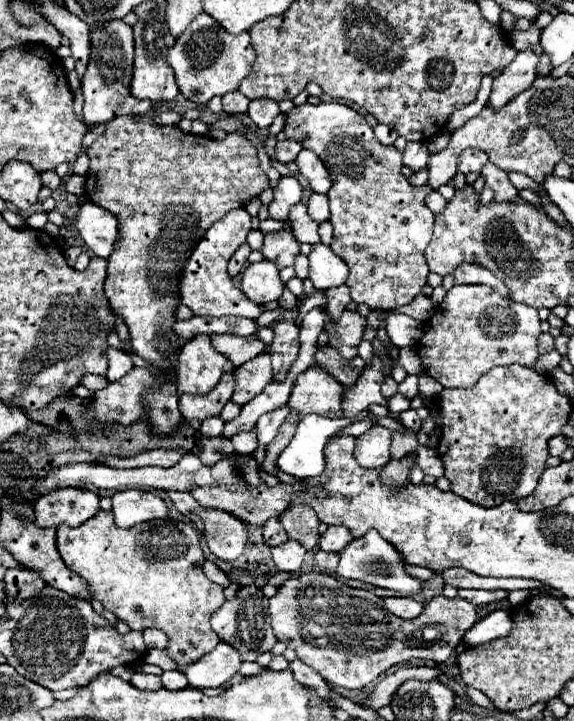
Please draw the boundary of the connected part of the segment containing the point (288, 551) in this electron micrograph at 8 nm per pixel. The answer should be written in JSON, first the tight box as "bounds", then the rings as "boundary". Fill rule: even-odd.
{"bounds":[271,540,305,572],"boundary":[[[287,540],[287,542],[271,548],[271,556],[273,556],[273,562],[279,572],[297,572],[303,564],[305,548],[295,540]]]}

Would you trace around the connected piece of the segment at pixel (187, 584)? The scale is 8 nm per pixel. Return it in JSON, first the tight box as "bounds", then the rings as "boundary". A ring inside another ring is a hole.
{"bounds":[57,512,225,666],"boundary":[[[97,512],[95,518],[87,520],[83,526],[69,528],[63,524],[57,530],[57,550],[67,568],[77,572],[89,586],[89,592],[99,600],[109,612],[129,624],[131,630],[143,632],[147,628],[161,628],[169,636],[167,654],[179,664],[187,666],[197,662],[207,650],[213,650],[221,640],[211,630],[211,614],[225,602],[223,588],[207,580],[203,574],[203,550],[199,548],[199,534],[187,522],[145,522],[131,528],[119,528],[113,522],[113,514]]]}

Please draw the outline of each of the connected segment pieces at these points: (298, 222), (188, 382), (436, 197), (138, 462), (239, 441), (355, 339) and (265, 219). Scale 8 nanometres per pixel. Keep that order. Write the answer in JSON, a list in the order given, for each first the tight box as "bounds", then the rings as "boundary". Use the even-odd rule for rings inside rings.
[{"bounds":[289,204,319,244],"boundary":[[[295,204],[289,210],[289,222],[293,228],[293,236],[299,242],[307,242],[307,244],[317,244],[319,242],[319,224],[309,216],[307,206],[305,204]]]},{"bounds":[175,336,229,394],"boundary":[[[209,336],[193,338],[179,352],[175,374],[177,390],[187,394],[207,394],[227,370],[229,360],[217,352]]]},{"bounds":[425,190,445,214],"boundary":[[[433,190],[425,200],[427,200],[427,206],[433,214],[437,214],[437,212],[441,212],[441,208],[445,208],[445,198],[437,190]]]},{"bounds":[103,448,187,468],"boundary":[[[169,448],[169,450],[149,450],[145,454],[133,456],[133,458],[109,458],[105,456],[103,462],[113,468],[145,468],[145,466],[161,466],[161,468],[173,468],[183,456],[187,454],[185,448]]]},{"bounds":[231,428,257,454],"boundary":[[[253,428],[249,432],[240,432],[231,438],[231,442],[235,446],[235,452],[251,454],[257,448],[257,428]]]},{"bounds":[325,310,367,360],"boundary":[[[345,310],[345,314],[337,324],[333,324],[331,320],[325,324],[325,330],[329,334],[329,344],[337,348],[345,360],[353,360],[357,356],[357,346],[363,340],[365,326],[367,322],[363,316]]]},{"bounds":[259,206,285,234],"boundary":[[[265,206],[259,210],[259,222],[261,222],[259,230],[261,230],[263,234],[277,232],[277,230],[283,230],[283,226],[285,226],[283,222],[277,222],[277,220],[273,220],[273,218],[269,216],[269,212],[267,212],[267,208],[265,208]]]}]

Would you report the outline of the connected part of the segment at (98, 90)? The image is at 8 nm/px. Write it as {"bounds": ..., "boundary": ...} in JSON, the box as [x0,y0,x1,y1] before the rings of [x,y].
{"bounds":[81,20,151,126],"boundary":[[[109,20],[91,32],[91,58],[87,72],[81,78],[81,90],[85,96],[83,116],[85,122],[95,126],[111,122],[121,114],[145,116],[151,110],[149,100],[137,100],[129,94],[129,78],[133,76],[133,28],[123,20]]]}

